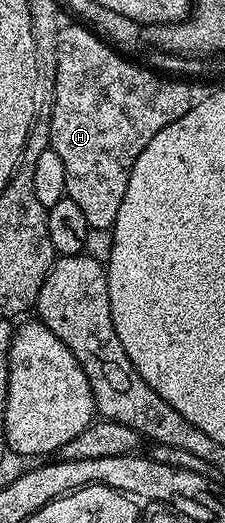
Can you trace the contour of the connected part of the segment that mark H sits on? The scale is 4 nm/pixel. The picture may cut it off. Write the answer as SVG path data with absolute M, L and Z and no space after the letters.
M67 22L60 28L55 39L57 54L57 74L55 75L55 94L50 97L51 143L49 147L61 158L65 166L66 199L77 202L77 206L85 213L88 229L111 228L117 218L117 210L121 210L121 202L125 198L125 190L129 186L129 174L145 146L153 142L153 134L165 130L169 122L177 122L177 118L185 118L193 106L205 102L209 88L192 82L187 78L172 78L160 74L150 67L142 68L134 64L122 52L116 52L104 40L94 36L90 28L78 23Z

